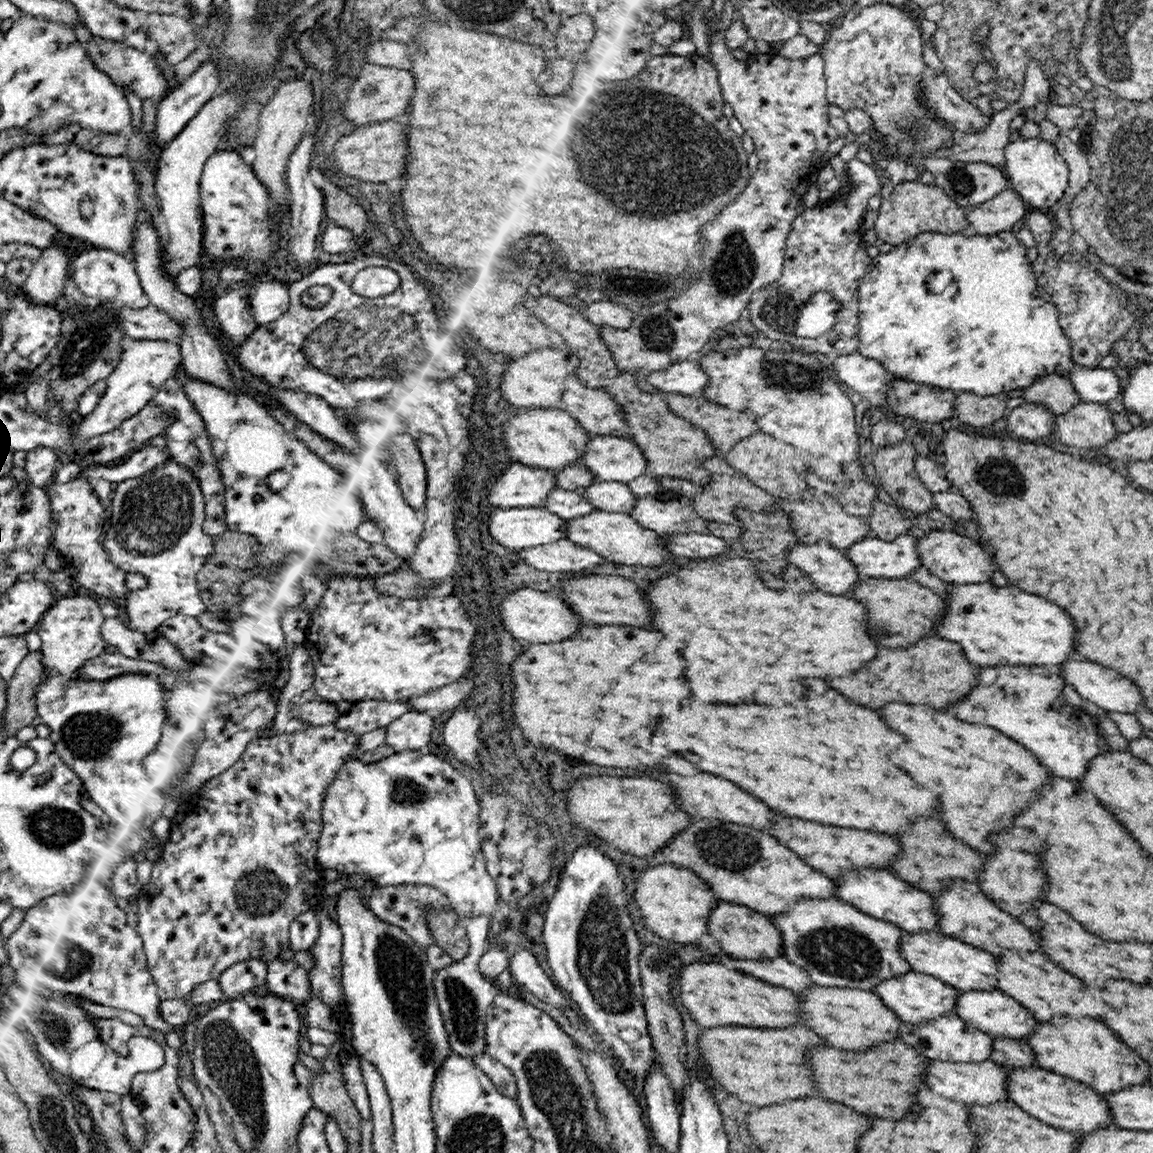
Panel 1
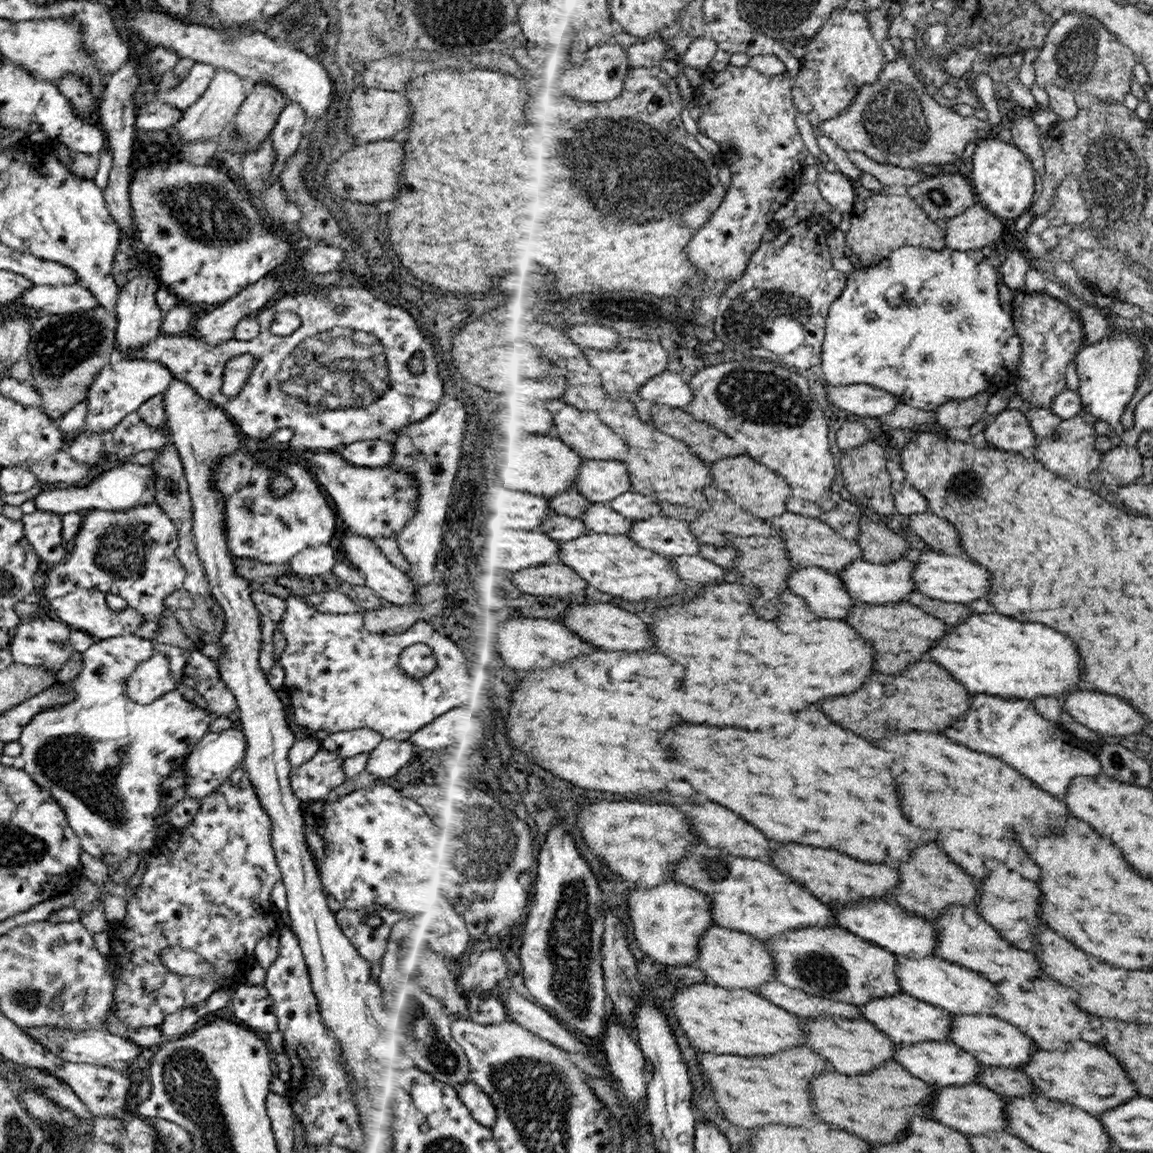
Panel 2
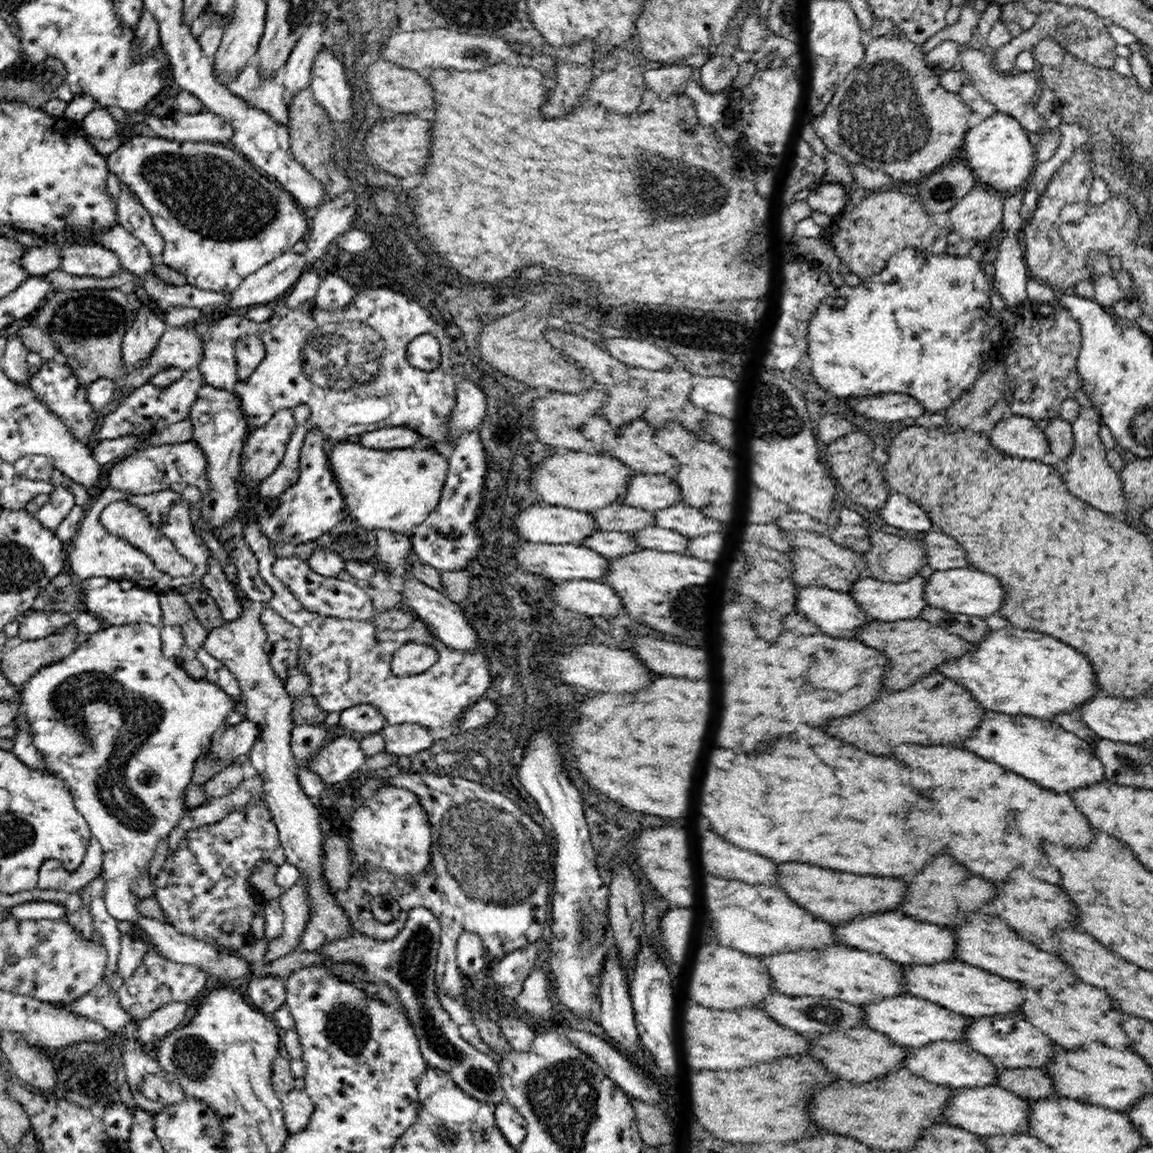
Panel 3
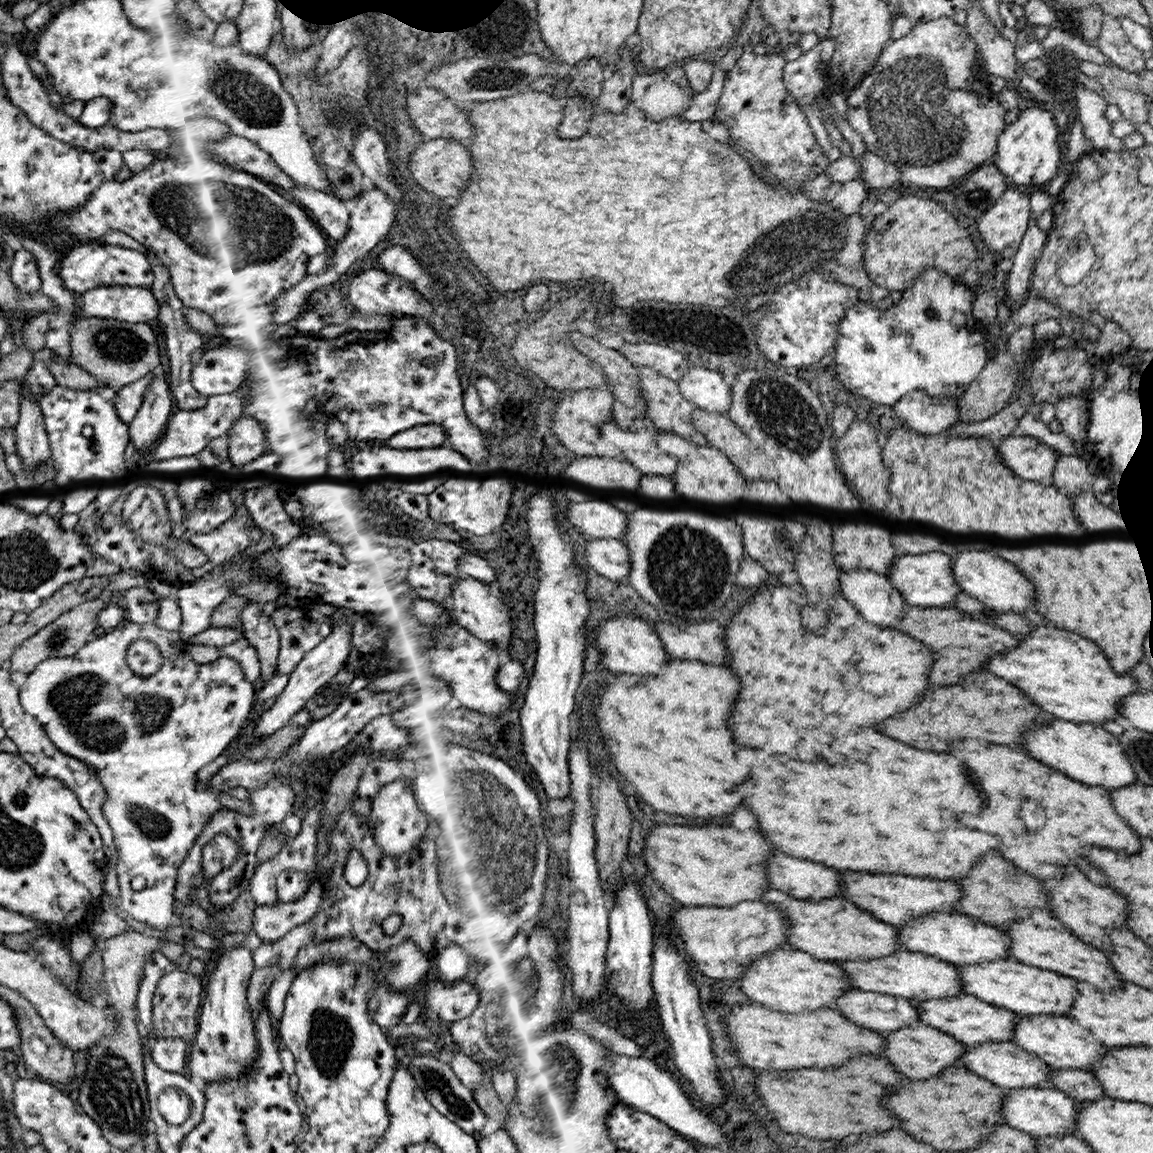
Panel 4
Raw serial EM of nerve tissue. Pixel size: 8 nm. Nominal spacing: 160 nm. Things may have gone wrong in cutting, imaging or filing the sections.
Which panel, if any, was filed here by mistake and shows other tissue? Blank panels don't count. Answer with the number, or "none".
none

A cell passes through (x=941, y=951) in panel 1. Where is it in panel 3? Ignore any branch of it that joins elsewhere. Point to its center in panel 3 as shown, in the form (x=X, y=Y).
(x=962, y=988)

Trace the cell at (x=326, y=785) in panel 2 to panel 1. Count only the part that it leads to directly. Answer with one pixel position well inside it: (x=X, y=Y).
(x=242, y=858)

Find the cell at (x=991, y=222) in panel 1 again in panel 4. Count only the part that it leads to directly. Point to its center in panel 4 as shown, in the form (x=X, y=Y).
(x=1005, y=226)

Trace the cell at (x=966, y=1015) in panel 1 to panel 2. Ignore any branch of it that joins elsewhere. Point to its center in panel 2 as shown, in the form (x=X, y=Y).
(x=995, y=1044)

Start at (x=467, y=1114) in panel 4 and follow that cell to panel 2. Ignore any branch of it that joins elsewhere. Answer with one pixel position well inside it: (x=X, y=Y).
(x=425, y=1027)

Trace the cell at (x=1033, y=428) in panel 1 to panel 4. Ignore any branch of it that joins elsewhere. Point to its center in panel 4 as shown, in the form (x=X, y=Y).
(x=1025, y=457)

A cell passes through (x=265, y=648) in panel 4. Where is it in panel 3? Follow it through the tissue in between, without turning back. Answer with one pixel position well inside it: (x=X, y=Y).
(x=218, y=585)

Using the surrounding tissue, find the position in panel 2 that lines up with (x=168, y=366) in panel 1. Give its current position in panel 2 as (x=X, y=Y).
(x=135, y=390)

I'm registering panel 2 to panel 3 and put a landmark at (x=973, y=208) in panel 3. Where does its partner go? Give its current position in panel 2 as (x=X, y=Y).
(x=983, y=216)

